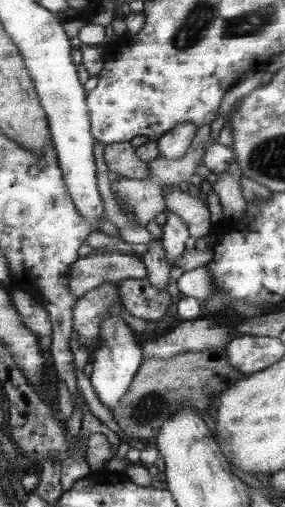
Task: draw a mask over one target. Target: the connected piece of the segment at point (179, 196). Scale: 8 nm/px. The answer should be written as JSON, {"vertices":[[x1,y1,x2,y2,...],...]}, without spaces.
{"vertices":[[178,186,164,189,166,212,176,214,186,224,190,238,196,240,213,227,208,207,200,197,190,196,190,190,180,191]]}

